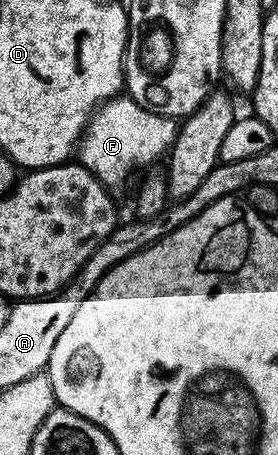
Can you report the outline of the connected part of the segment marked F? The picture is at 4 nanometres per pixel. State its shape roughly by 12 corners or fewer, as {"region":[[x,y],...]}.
{"region":[[130,96],[87,121],[78,161],[116,188],[170,151],[177,126]]}

